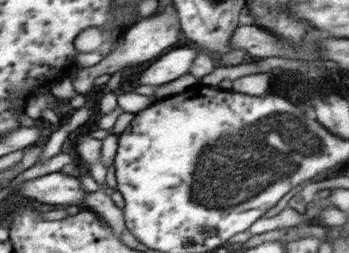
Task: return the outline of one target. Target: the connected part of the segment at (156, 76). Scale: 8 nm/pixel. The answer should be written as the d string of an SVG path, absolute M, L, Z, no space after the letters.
M177 48L177 50L171 50L167 54L159 56L159 60L155 60L139 76L139 84L141 86L159 86L179 78L181 74L187 74L193 56L195 56L195 50L189 50L189 48Z

